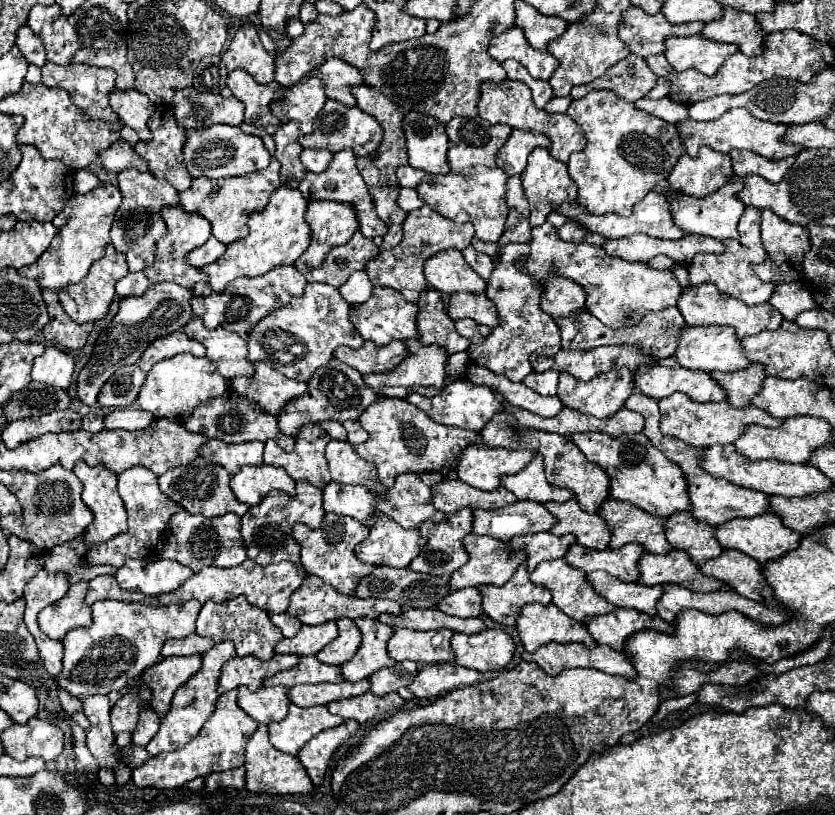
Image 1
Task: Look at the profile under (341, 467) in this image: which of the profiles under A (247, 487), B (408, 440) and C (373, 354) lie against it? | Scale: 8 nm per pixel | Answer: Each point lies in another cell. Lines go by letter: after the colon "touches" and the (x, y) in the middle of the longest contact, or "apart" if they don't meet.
A: apart
B: touches (374, 465)
C: apart

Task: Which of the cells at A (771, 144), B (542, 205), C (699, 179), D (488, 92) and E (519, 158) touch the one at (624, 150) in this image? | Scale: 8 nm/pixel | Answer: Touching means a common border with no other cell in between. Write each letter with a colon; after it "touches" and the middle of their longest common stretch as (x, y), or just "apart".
A: touches (679, 138)
B: touches (573, 181)
C: touches (673, 167)
D: touches (581, 132)
E: apart

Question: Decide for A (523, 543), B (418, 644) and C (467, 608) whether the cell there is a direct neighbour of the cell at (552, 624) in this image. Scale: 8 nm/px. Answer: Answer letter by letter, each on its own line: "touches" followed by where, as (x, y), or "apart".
A: apart
B: apart
C: apart

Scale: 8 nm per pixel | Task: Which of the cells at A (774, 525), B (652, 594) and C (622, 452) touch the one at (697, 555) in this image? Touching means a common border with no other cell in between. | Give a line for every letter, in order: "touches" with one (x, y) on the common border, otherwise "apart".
A: touches (717, 539)
B: apart
C: touches (676, 512)

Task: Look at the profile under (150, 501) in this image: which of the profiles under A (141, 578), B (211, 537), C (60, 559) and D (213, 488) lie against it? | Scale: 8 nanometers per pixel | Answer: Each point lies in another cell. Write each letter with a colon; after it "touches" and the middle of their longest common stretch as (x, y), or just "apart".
A: touches (135, 558)
B: touches (164, 528)
C: touches (104, 564)
D: touches (166, 496)

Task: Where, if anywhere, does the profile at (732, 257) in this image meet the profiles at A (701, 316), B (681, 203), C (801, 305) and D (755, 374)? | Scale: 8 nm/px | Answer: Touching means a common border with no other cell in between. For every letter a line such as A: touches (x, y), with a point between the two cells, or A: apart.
A: touches (728, 294)
B: touches (736, 227)
C: touches (772, 293)
D: apart

